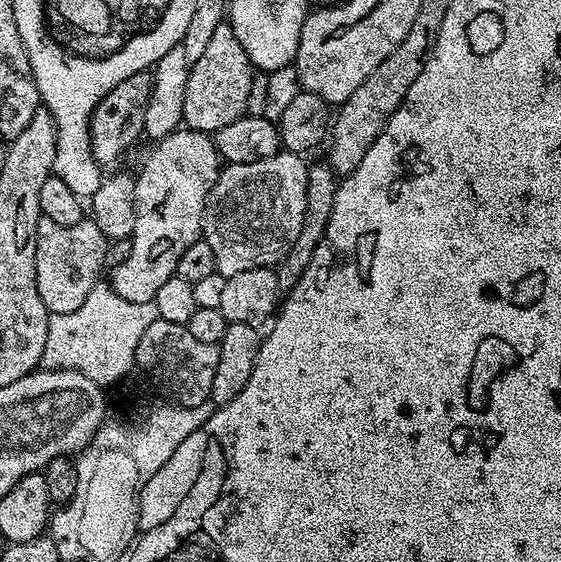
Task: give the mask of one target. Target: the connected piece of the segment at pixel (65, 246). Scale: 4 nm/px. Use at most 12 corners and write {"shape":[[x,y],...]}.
{"shape":[[91,218],[36,227],[38,294],[70,314],[97,287],[110,241]]}

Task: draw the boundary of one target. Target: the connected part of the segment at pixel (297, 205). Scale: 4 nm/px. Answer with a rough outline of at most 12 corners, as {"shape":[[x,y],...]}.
{"shape":[[281,150],[221,167],[202,238],[223,276],[298,242],[310,167]]}

